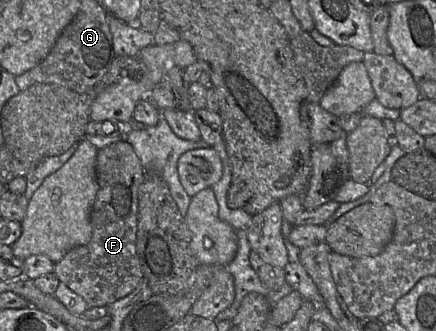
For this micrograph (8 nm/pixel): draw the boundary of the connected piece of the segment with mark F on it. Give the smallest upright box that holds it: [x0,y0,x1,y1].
[54,141,145,308]

